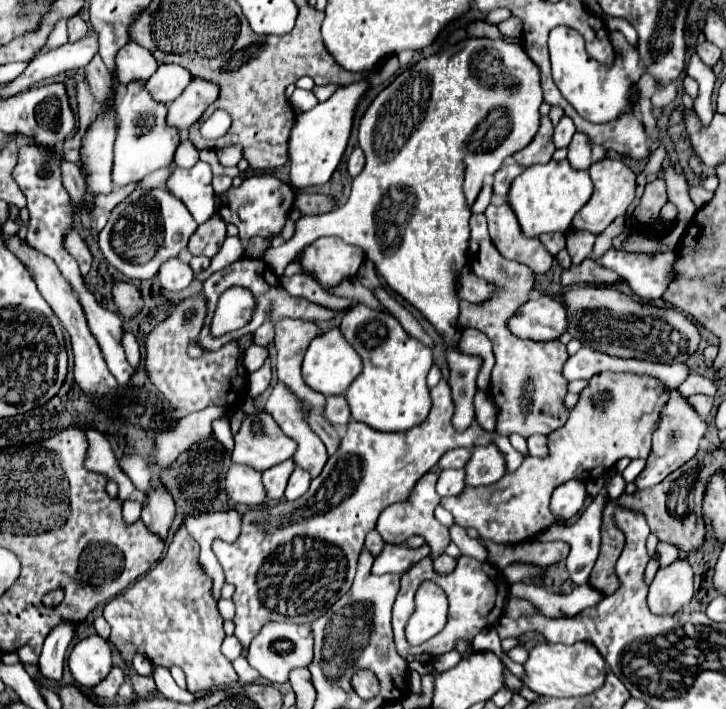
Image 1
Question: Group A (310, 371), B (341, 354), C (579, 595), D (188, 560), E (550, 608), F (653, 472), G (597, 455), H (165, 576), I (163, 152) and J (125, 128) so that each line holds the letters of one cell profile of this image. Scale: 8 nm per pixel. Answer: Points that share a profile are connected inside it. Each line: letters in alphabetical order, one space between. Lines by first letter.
A B
C E
D H
F
G
I J

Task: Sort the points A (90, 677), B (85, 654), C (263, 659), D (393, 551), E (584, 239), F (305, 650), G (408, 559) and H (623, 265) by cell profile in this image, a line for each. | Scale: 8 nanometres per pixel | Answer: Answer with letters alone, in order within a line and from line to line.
A B
C F
D G
E
H

